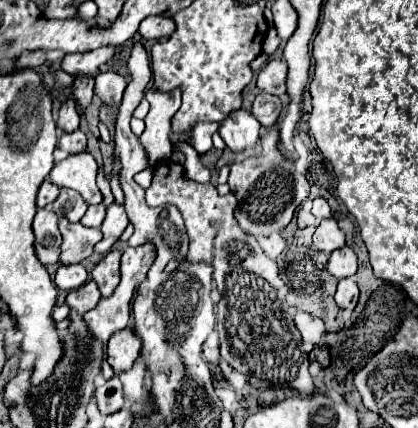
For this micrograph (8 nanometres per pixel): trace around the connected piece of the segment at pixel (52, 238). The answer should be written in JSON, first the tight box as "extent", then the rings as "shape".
{"extent":[33,209,61,267],"shape":[[[39,209],[33,221],[35,231],[35,251],[39,261],[49,267],[59,261],[59,247],[61,247],[61,233],[57,229],[57,215],[49,209]]]}

